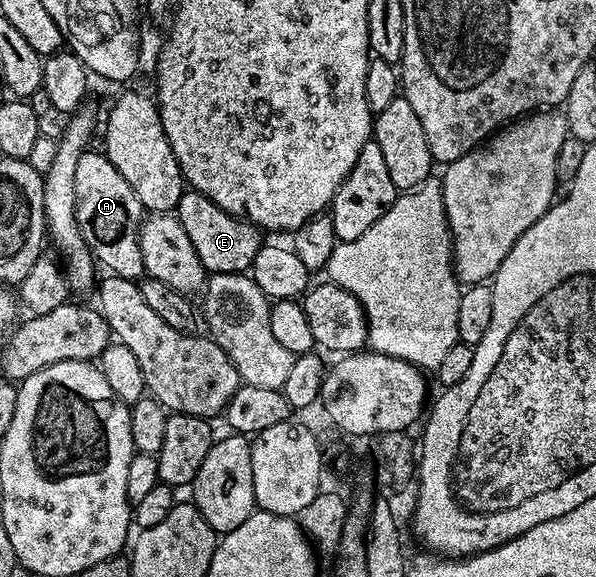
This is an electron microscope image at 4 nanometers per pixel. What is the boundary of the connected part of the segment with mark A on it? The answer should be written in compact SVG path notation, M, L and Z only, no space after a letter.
M87 151L79 159L74 190L76 221L93 257L99 263L101 261L108 268L106 270L113 275L128 280L141 279L145 271L140 248L139 224L144 217L144 209L122 174L114 169L113 163L104 154Z

